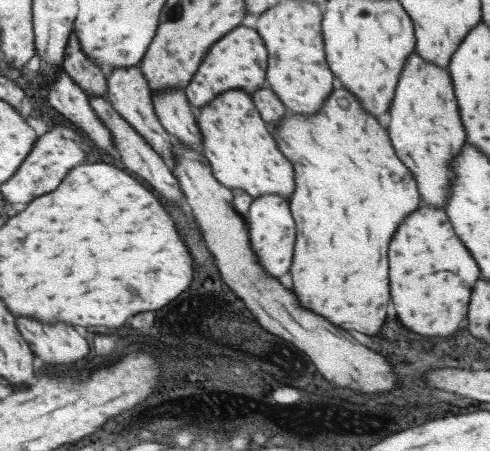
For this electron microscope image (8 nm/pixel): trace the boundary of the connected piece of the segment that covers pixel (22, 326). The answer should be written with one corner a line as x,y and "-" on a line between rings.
16,319
16,329
30,345
32,355
50,367
72,365
84,359
90,351
86,341
66,325
42,327
32,319

